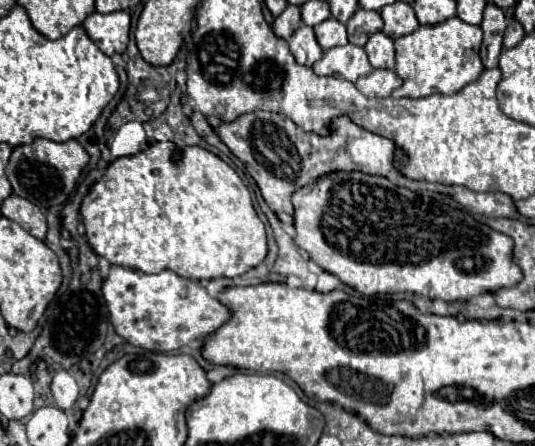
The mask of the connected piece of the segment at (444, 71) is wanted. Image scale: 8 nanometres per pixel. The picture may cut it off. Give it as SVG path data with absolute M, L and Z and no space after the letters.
M457 16L439 22L419 26L417 32L401 36L395 40L397 50L397 66L395 72L403 78L403 86L397 88L393 98L423 98L431 94L455 94L465 84L477 80L483 72L483 64L479 58L483 30L481 26L471 26Z

